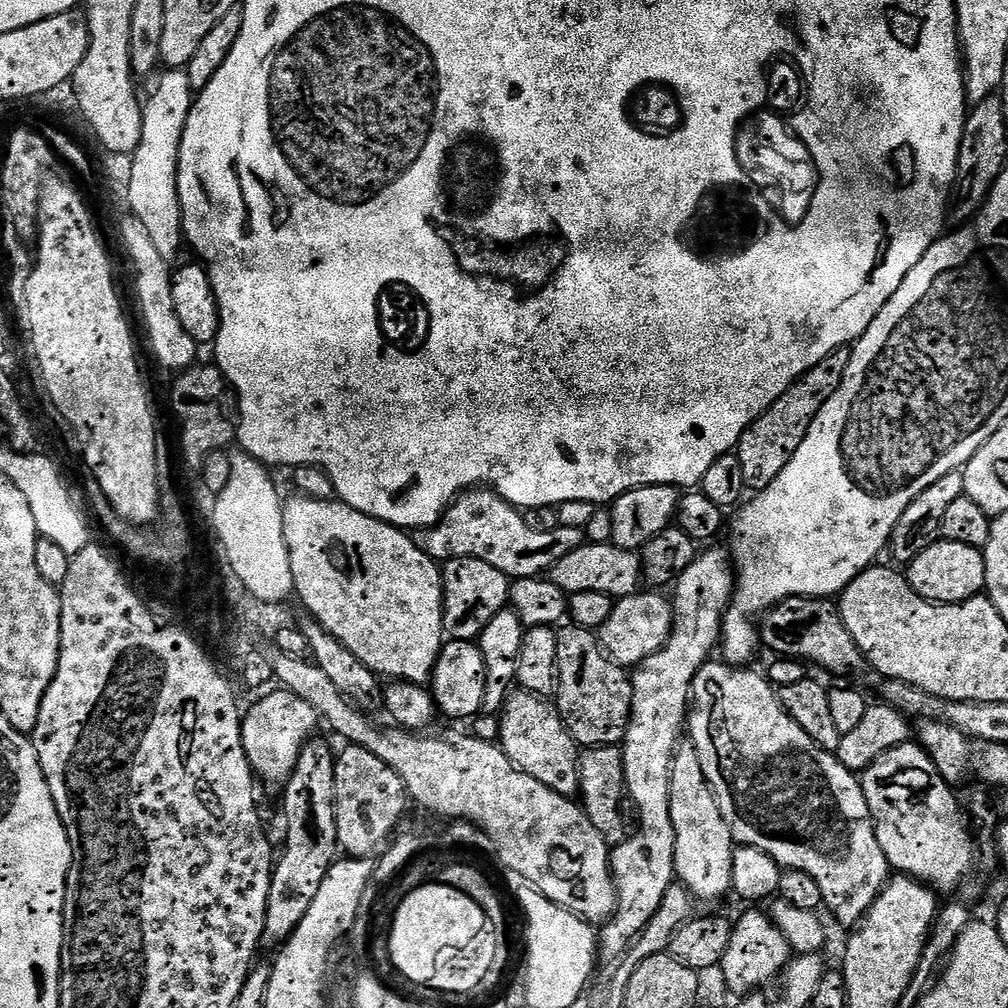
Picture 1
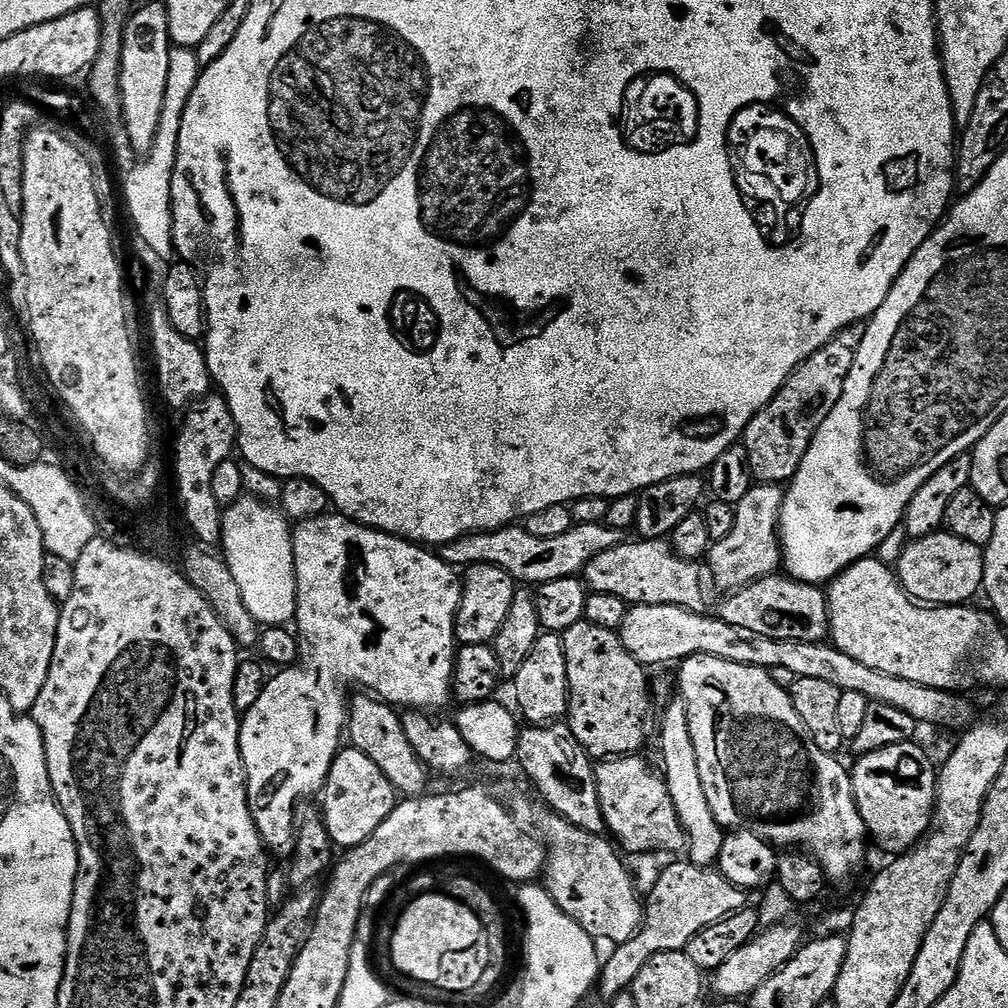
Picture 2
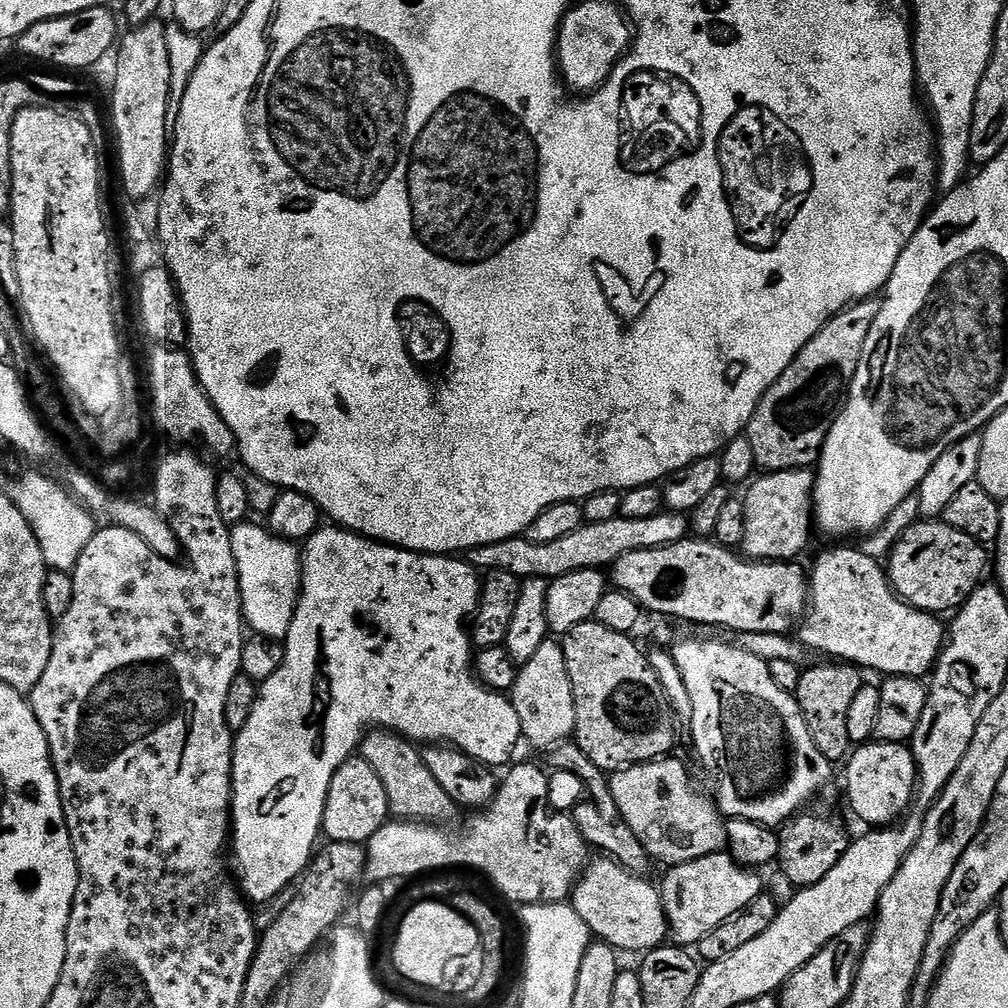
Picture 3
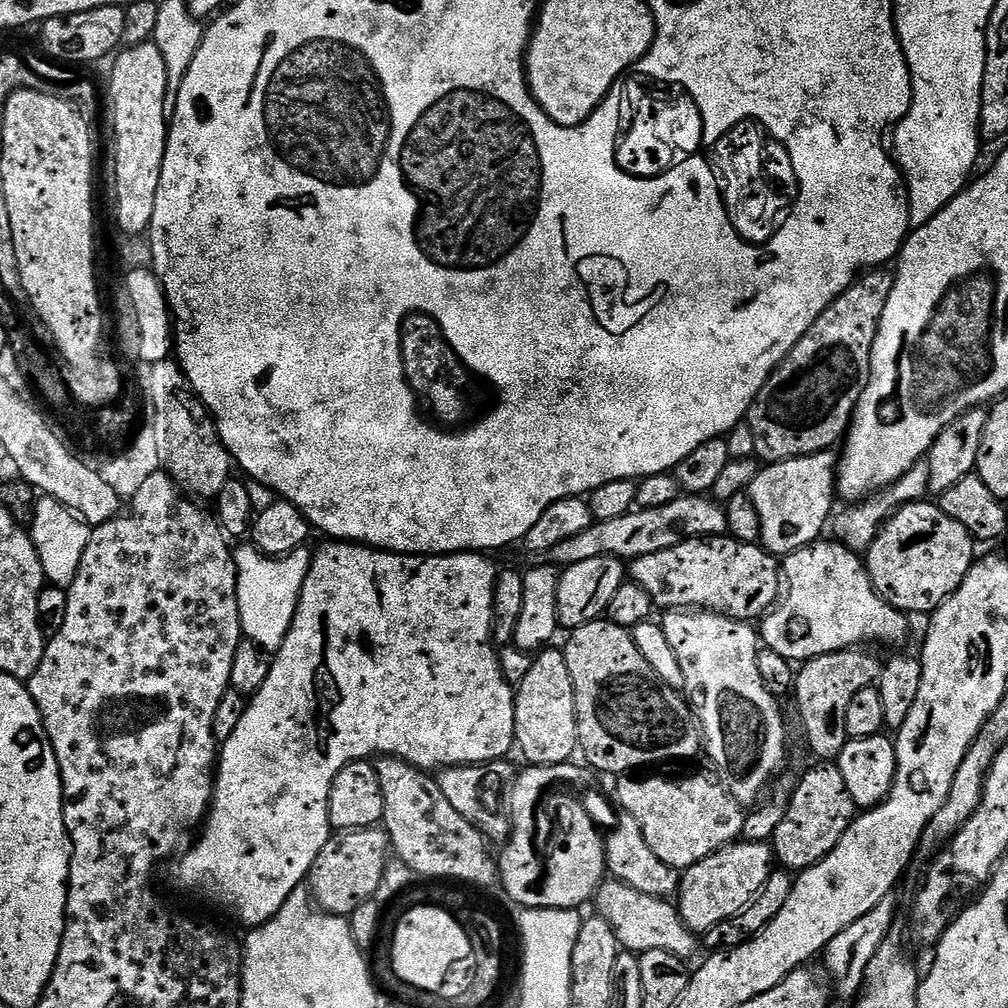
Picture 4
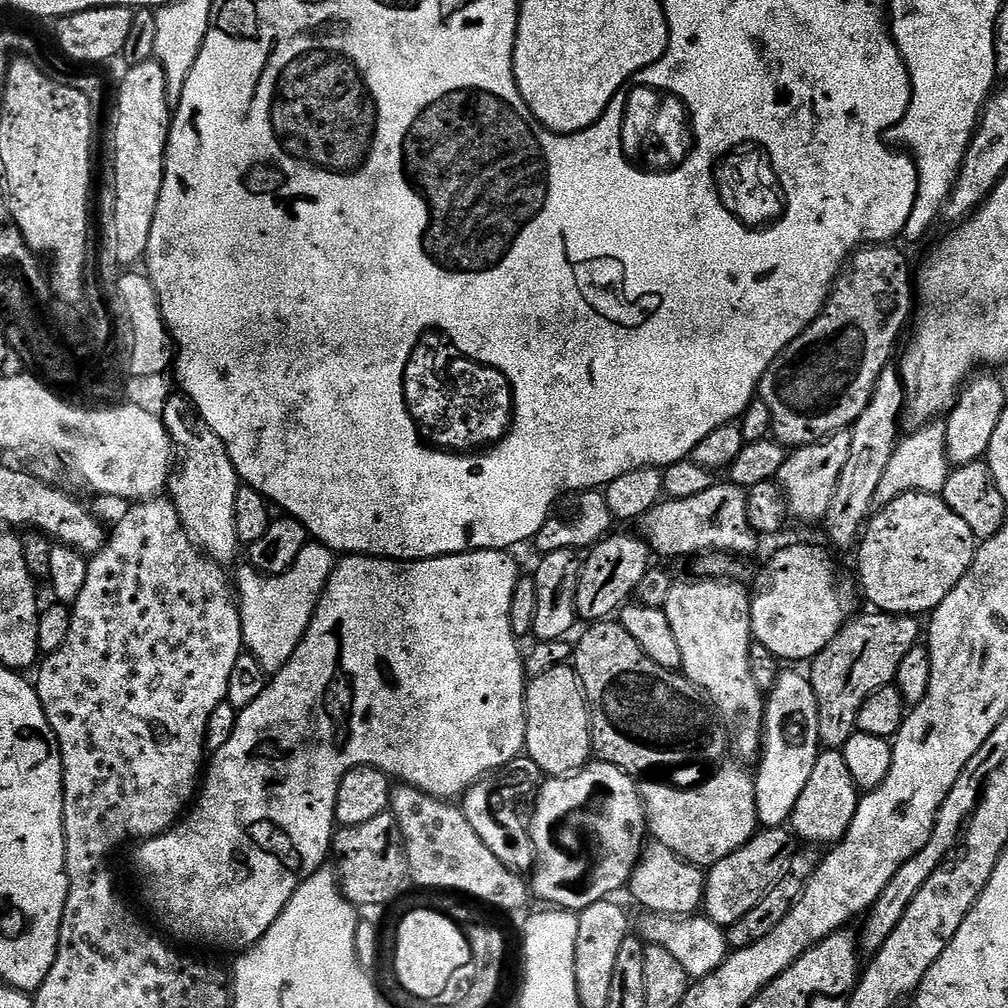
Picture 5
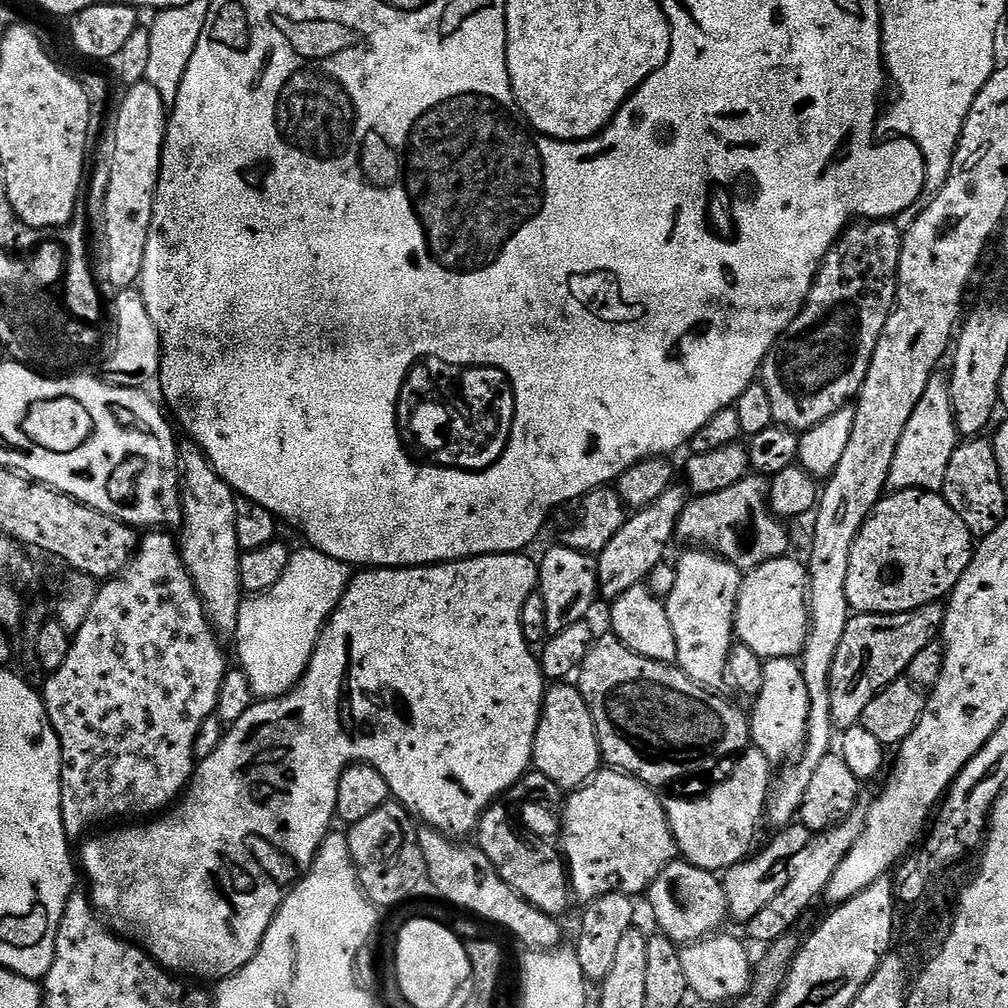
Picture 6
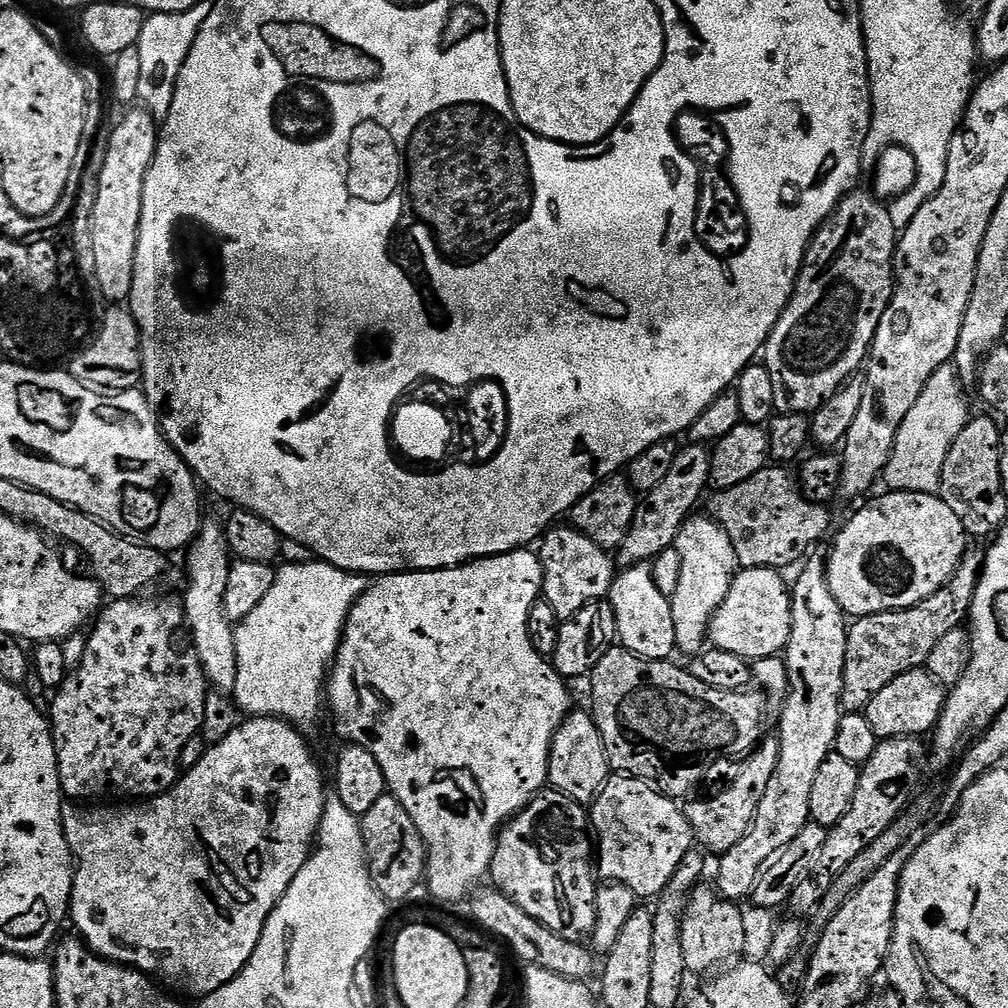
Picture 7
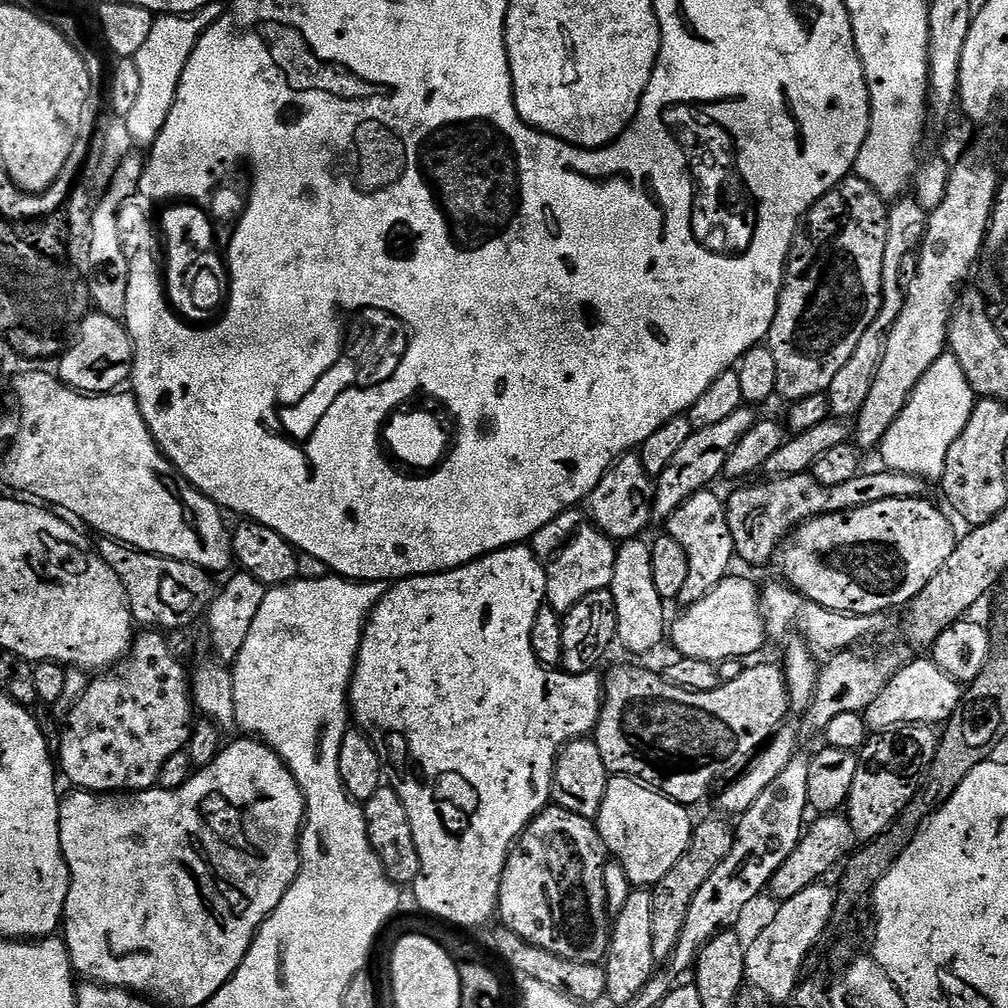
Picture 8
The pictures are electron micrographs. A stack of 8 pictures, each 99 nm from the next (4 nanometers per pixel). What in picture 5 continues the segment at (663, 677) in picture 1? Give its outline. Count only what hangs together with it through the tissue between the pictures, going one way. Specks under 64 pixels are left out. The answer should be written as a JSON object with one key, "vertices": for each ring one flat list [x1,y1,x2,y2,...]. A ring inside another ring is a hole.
{"vertices":[[851,431,835,432,817,444,789,451,784,458,782,470,778,470,776,480,784,492,784,503,792,516,800,520,823,521,826,510,838,486,838,478,842,474,842,466,846,466,846,458,850,458]]}

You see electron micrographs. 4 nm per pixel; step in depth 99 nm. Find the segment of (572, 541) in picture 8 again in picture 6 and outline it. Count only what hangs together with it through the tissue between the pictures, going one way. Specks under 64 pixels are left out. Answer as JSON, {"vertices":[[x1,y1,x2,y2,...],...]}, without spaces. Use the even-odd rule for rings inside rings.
{"vertices":[[557,546,538,560,538,590,542,594,542,602,546,602,546,626,549,633,566,630,566,626,574,626,585,619,584,616,598,600,598,574,596,573,597,557,587,552,579,552,573,548]]}

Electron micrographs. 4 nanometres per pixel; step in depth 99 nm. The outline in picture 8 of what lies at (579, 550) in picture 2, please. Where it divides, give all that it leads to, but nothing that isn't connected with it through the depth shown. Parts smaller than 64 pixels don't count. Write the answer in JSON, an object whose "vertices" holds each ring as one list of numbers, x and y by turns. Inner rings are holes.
{"vertices":[[811,471,799,472,793,476,761,479,761,484,748,482,732,497,727,497,730,534,734,538,736,556,748,564,764,564,772,555,781,551,785,539,792,535,806,520,835,512,849,512,862,506,870,506,883,500,907,500,921,495,925,481,911,472,861,471,850,482,838,486,822,486]]}

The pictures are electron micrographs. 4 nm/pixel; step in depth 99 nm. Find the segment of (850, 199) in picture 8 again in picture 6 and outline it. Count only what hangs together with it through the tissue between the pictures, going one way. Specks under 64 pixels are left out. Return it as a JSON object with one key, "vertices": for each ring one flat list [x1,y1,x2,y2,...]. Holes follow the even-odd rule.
{"vertices":[[860,220,845,228,844,233,824,256,816,281,802,310,790,322,776,347,768,353,758,373,774,409,774,421,791,432,809,432,838,410,849,407,859,397,878,346,878,338,896,305,896,279,902,254,902,228,892,220]]}

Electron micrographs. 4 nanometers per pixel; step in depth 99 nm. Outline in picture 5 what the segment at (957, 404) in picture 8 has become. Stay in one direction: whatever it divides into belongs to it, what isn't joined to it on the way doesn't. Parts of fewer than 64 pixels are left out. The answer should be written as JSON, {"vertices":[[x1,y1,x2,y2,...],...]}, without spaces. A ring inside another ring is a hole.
{"vertices":[[929,422,919,430,913,431,909,440,901,439,892,451,890,462,886,466,886,474,882,474,878,482,878,490,874,490,873,509,885,508,894,498,911,492,928,492,932,496,940,496,946,486,946,478,950,471,946,454,946,430,940,422]]}

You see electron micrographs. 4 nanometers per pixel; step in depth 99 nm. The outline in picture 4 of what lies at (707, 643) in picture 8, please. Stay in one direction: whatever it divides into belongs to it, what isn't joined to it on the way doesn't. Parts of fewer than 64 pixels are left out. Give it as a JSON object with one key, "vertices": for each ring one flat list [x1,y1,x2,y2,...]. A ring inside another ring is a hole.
{"vertices":[[821,538,814,544,791,552,782,560,782,576,786,581,786,595,759,621,758,636,763,647,782,654,793,662,813,660,822,654,834,654,855,649,863,640,877,640,880,644,900,644,908,636,909,617,892,604,887,604,870,582,868,565,845,544,832,538]]}

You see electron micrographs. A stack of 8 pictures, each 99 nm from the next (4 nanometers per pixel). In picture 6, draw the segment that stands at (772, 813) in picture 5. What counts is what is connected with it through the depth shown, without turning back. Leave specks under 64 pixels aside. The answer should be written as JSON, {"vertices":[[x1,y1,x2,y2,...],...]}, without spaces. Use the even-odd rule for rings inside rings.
{"vertices":[[793,658,772,659,764,663,762,691,754,699,749,713,749,739,762,750,774,766,787,763,808,736,810,698,799,663]]}

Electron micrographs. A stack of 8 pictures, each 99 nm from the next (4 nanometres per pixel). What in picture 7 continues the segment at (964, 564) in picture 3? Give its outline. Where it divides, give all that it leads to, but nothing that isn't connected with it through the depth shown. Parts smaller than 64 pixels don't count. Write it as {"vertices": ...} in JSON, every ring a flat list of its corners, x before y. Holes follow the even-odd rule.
{"vertices":[[891,490,885,493,869,508,858,509,845,522,844,529,832,544,832,553,826,556,830,594,834,594,840,609,852,618,909,608,930,598,930,594,938,591,953,576,970,548,968,531,962,522,958,522,958,514,954,514,939,495]]}

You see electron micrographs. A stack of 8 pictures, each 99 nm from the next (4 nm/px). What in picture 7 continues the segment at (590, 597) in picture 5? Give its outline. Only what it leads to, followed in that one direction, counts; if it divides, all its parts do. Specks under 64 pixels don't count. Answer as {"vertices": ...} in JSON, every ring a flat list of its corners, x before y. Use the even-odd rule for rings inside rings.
{"vertices":[[688,444,681,447,680,452,670,465,666,479,655,490,643,493,642,499,636,505,636,517,621,542,618,555,619,563,624,566,651,562,662,550,673,547,678,530,689,516,693,515,696,503,709,487,710,462,712,457,709,449,702,444]]}

